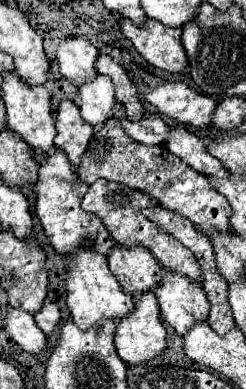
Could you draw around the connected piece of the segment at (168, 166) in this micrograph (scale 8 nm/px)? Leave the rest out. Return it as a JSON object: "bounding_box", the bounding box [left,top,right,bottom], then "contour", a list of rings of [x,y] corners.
{"bounding_box":[77,118,229,236],"contour":[[[117,118],[105,120],[95,130],[81,164],[77,166],[79,182],[93,184],[97,178],[127,184],[129,188],[155,198],[161,206],[189,218],[207,236],[209,226],[225,226],[225,230],[229,230],[229,206],[225,206],[225,198],[221,198],[221,194],[215,194],[207,178],[189,168],[181,158],[173,156],[165,146],[147,146],[129,138],[125,130],[121,130],[121,122],[117,122]]]}

